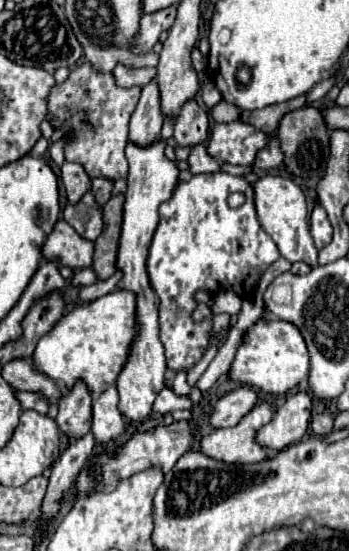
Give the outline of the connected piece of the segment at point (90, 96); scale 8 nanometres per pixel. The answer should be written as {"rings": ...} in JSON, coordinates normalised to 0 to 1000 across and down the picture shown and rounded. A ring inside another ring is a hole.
{"rings":[[[252,113],[212,123],[189,149],[160,152],[138,174],[138,218],[155,232],[183,232],[206,254],[189,261],[189,290],[246,305],[258,323],[361,323],[367,290],[355,265],[367,258],[367,221],[401,178],[401,160],[338,160],[321,134],[275,134]]]}

